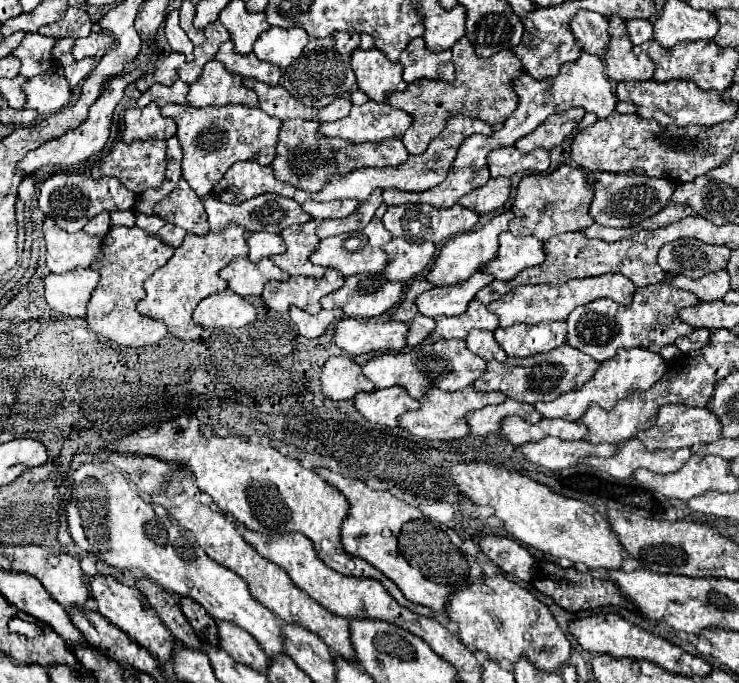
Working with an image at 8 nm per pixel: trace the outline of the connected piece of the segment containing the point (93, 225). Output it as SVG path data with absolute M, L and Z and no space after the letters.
M100 213L96 215L86 227L84 231L90 235L106 235L106 231L110 229L110 213Z

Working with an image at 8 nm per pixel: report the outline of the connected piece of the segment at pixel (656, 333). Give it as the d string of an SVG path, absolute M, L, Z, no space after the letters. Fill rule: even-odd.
M666 275L660 283L640 287L634 295L632 305L618 305L610 299L596 299L588 305L576 307L566 323L568 323L568 345L594 357L596 361L606 361L616 355L618 349L642 347L658 353L662 347L672 345L678 337L686 337L694 331L688 323L678 317L678 311L684 307L694 307L698 297L690 291L670 287L672 275Z

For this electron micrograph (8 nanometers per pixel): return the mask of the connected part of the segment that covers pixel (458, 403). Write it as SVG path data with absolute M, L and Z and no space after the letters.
M431 387L421 398L421 407L418 411L412 411L400 417L400 427L404 427L416 437L452 441L470 433L470 427L466 423L466 413L474 409L482 409L484 405L490 405L490 403L504 403L504 401L506 401L506 395L502 393L480 393L476 389L462 389L462 391L450 393L450 391L440 391L436 387Z

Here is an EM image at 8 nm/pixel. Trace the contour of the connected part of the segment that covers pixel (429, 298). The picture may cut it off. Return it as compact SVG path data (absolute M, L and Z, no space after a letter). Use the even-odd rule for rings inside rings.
M476 271L470 279L466 279L456 287L436 287L432 291L426 291L416 299L418 311L426 317L462 315L468 303L474 299L474 295L492 281L494 281L494 275Z

